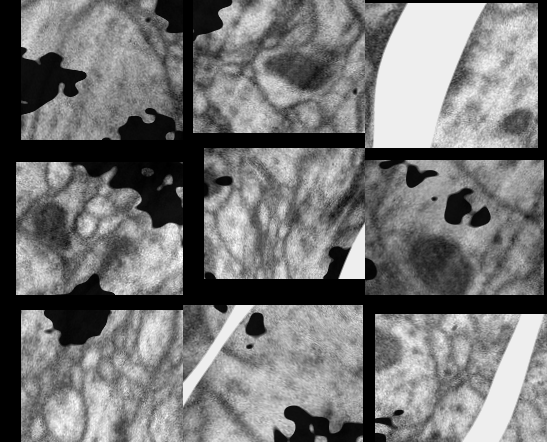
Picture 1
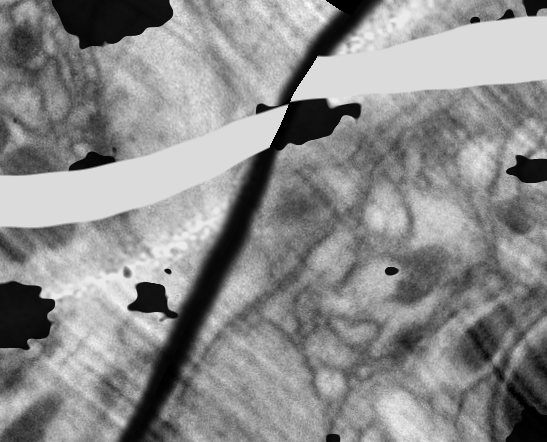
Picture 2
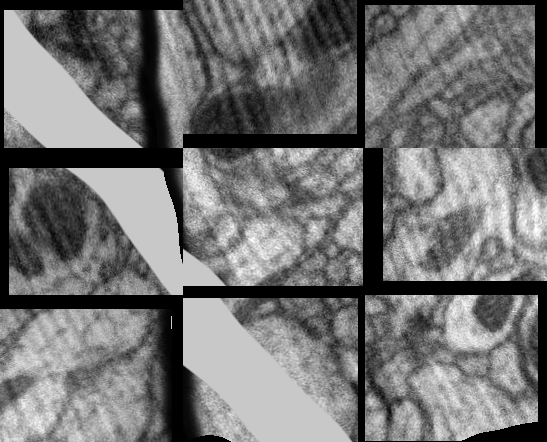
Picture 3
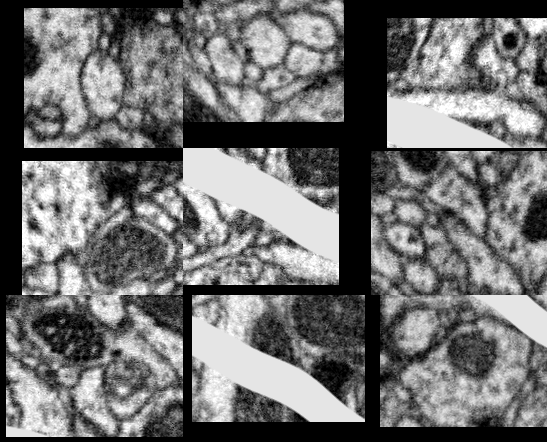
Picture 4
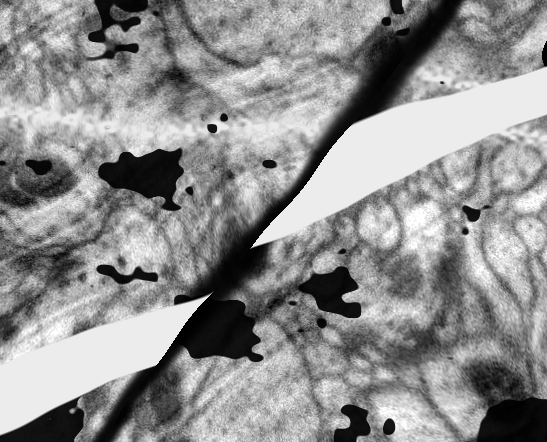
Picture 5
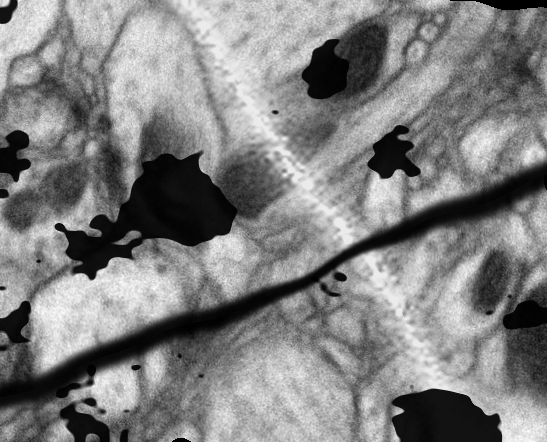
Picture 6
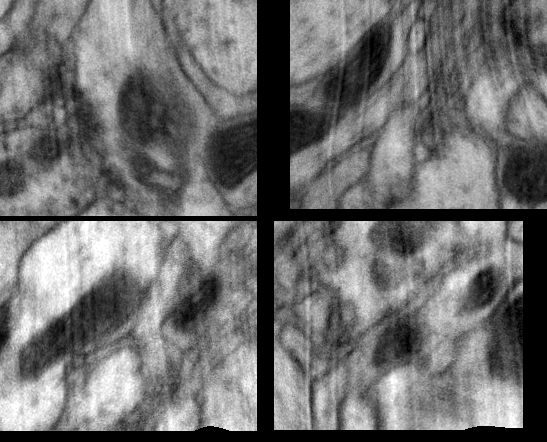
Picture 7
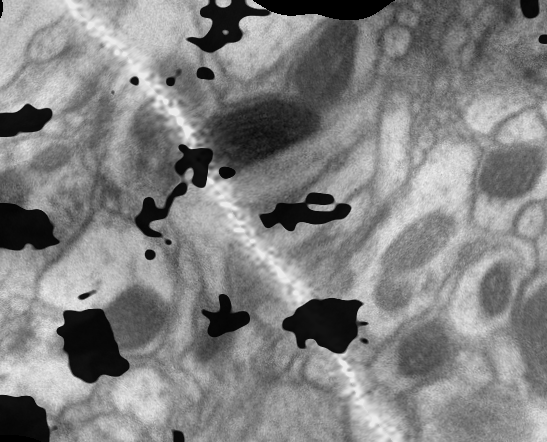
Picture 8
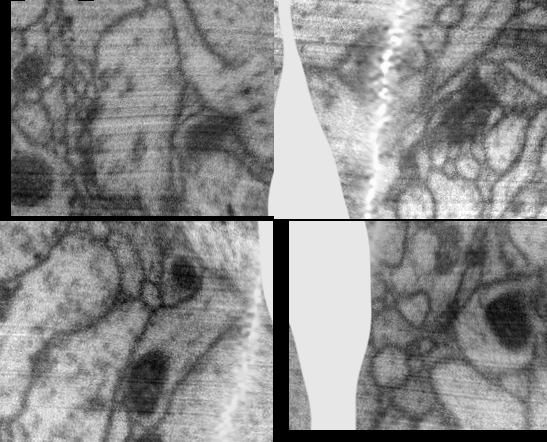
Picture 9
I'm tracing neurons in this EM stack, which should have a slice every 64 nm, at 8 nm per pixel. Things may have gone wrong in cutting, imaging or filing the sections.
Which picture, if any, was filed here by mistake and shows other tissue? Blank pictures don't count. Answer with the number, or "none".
4

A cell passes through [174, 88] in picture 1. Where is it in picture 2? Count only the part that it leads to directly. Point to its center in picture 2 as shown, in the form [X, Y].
[324, 349]

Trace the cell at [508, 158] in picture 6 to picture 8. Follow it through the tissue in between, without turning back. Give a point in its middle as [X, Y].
[525, 127]

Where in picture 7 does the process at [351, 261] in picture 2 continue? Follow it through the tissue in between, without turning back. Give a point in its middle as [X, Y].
[356, 204]

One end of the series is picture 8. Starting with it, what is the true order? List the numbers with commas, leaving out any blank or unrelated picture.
8, 7, 6, 3, 2, 9, 5, 1

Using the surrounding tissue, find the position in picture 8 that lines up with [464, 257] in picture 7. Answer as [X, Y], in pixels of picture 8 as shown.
[470, 259]

